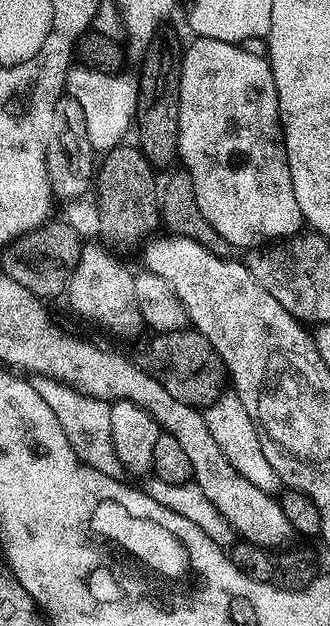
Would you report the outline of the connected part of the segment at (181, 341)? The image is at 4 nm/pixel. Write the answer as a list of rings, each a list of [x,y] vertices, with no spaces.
[[[184,326],[172,332],[152,335],[150,338],[152,340],[143,352],[141,367],[169,394],[173,394],[177,402],[185,402],[189,406],[203,410],[219,399],[225,388],[223,360],[200,332],[196,332],[190,326]]]

